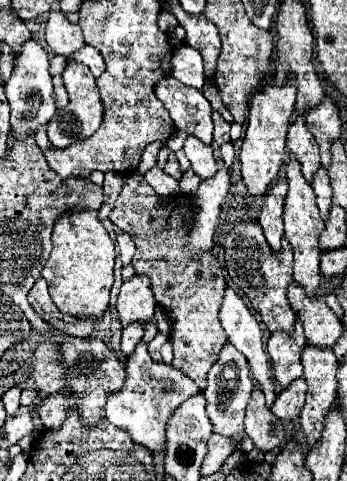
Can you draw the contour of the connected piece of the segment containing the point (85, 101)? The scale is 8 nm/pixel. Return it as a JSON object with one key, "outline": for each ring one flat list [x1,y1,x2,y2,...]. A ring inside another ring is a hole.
{"outline":[[68,60,66,68,64,68,64,74,62,74,62,80,64,80,64,86,68,90,70,102,68,102,66,108,58,110,56,116,52,116,52,120,48,122,48,138,50,138,52,146,56,146,56,148,66,148,66,146,70,146,74,142,90,138,98,130,98,126,102,122,100,92,98,92,96,78,92,76,90,68,86,64,76,62,76,60]]}

